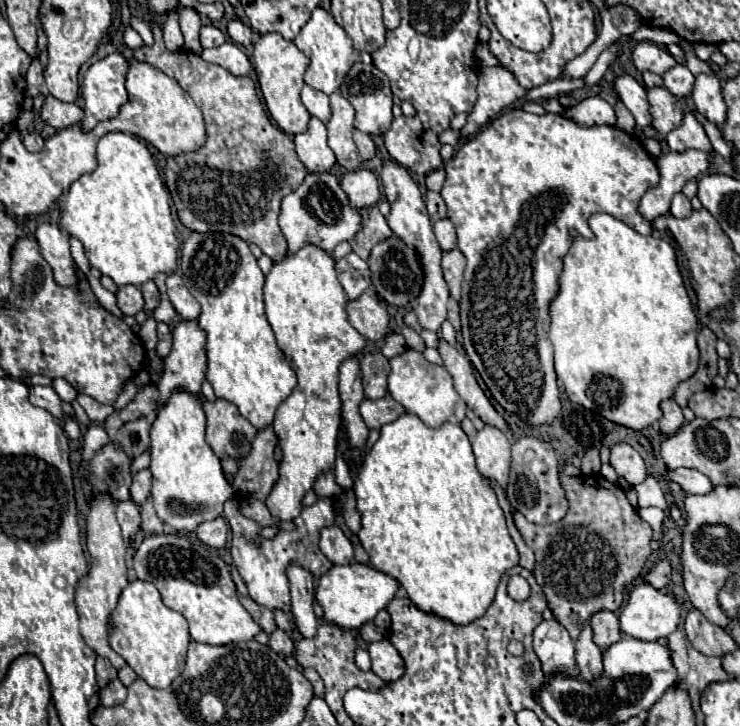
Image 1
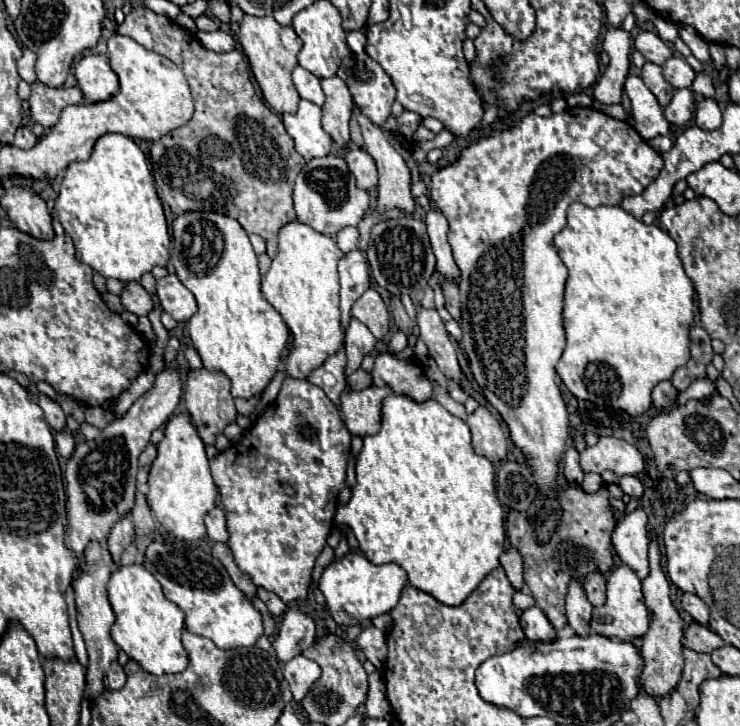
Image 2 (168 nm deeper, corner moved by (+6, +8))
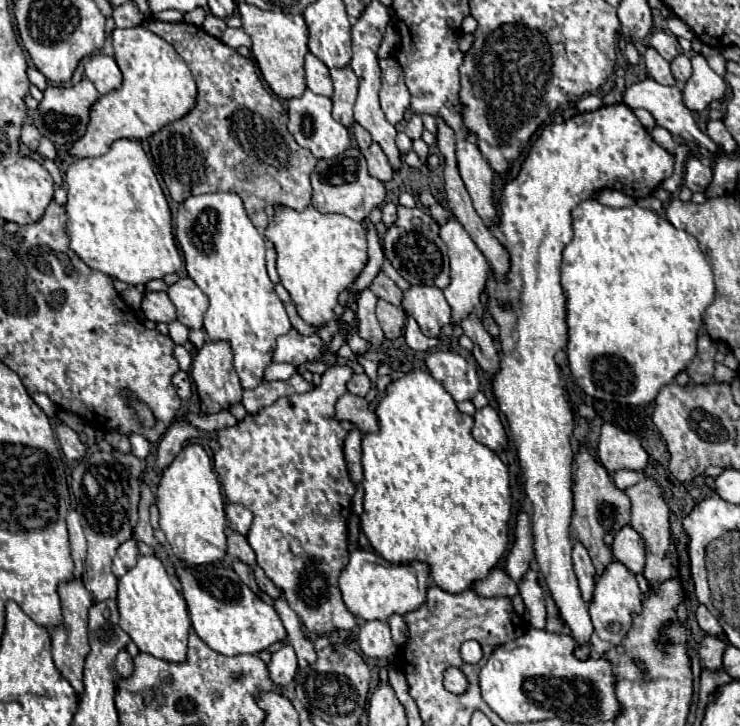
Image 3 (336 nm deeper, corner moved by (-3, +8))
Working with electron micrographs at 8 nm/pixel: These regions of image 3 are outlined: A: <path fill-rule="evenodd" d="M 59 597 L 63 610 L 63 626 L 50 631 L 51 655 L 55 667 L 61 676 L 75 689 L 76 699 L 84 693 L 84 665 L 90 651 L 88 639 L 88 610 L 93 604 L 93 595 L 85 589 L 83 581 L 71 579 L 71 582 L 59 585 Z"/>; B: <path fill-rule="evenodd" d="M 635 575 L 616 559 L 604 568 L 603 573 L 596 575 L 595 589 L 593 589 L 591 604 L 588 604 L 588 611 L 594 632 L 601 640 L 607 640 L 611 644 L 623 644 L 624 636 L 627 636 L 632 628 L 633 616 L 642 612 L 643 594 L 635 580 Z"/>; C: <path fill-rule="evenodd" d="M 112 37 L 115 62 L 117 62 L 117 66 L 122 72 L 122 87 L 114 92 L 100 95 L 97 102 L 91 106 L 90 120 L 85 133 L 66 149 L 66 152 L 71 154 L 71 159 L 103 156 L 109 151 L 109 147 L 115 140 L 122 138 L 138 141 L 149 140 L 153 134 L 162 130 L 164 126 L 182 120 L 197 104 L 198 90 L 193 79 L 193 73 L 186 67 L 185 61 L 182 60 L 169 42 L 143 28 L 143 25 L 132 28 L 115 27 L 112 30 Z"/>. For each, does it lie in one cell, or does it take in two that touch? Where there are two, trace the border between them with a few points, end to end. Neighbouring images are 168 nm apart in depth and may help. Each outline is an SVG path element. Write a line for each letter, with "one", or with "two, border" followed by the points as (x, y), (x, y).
A: one
B: one
C: one

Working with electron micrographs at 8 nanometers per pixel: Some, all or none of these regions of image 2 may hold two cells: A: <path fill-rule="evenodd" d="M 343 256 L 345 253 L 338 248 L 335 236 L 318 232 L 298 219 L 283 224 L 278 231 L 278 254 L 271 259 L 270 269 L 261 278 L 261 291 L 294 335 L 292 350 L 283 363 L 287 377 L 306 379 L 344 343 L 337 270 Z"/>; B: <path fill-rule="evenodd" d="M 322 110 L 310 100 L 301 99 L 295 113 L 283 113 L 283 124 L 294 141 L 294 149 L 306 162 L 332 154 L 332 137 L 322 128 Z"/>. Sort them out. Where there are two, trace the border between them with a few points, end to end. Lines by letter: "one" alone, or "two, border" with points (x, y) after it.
A: one
B: one

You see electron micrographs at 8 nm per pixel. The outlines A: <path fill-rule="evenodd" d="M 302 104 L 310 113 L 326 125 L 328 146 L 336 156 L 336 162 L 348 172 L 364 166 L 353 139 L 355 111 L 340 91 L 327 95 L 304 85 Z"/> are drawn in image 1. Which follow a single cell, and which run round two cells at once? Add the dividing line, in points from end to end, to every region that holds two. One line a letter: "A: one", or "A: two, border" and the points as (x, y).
A: two, border (329, 95), (330, 117), (326, 124)

